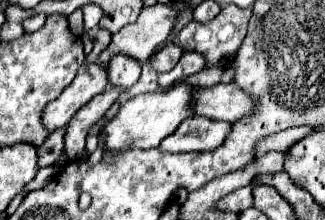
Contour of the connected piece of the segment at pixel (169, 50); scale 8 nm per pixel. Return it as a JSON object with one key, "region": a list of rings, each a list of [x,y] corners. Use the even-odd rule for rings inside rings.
{"region":[[[170,43],[170,45],[164,45],[160,51],[156,51],[150,61],[156,71],[164,73],[164,71],[170,71],[180,61],[182,55],[184,55],[184,49],[180,49],[180,45],[176,43]]]}

